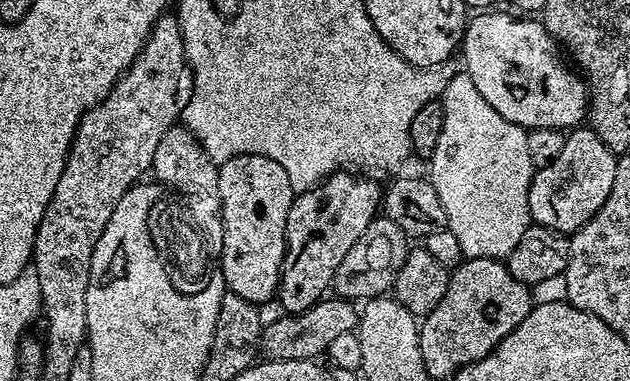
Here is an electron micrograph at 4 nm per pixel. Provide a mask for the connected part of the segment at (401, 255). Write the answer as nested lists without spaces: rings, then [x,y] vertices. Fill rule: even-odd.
[[[385,215],[375,216],[374,221],[352,243],[352,251],[344,255],[344,263],[334,276],[333,292],[342,299],[369,299],[389,294],[396,283],[396,275],[400,275],[400,267],[404,267],[404,259],[410,254],[412,248],[411,238],[400,226],[388,219]]]

